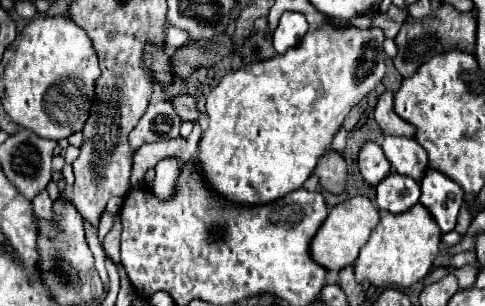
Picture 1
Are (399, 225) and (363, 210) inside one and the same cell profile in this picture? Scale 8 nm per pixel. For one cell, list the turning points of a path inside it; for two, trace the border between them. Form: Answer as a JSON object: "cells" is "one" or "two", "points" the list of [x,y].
{"cells":"two","points":[[353,266],[360,250],[368,242],[372,230],[380,223],[381,211]]}

